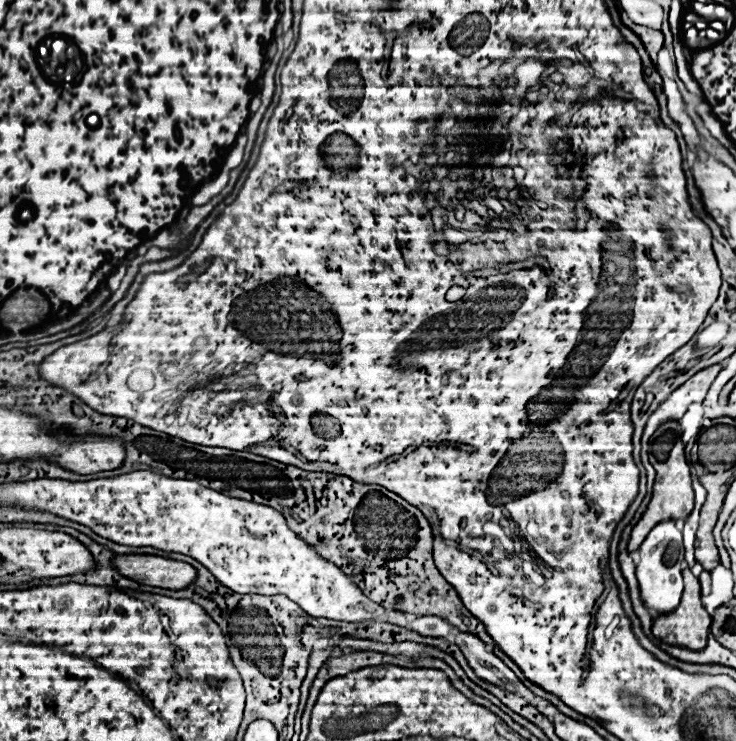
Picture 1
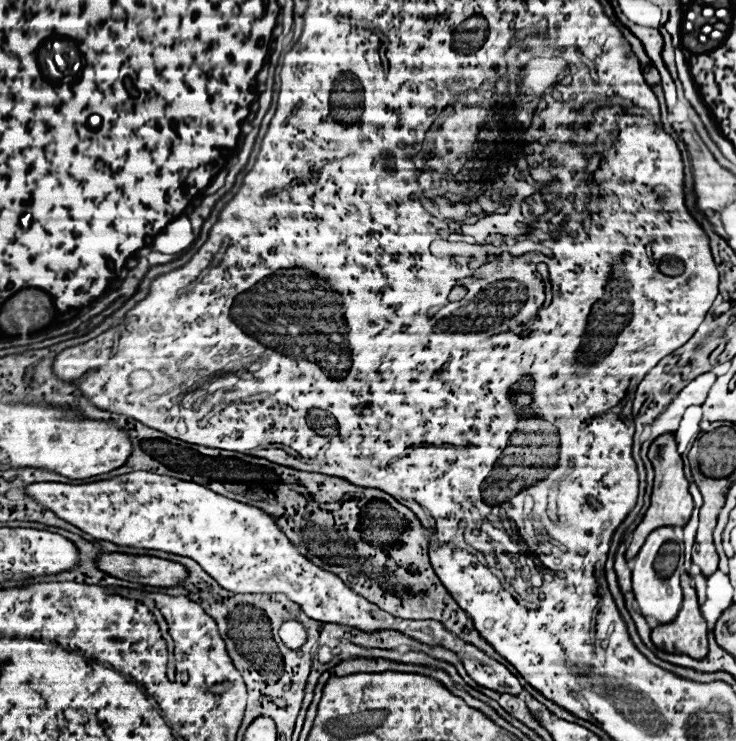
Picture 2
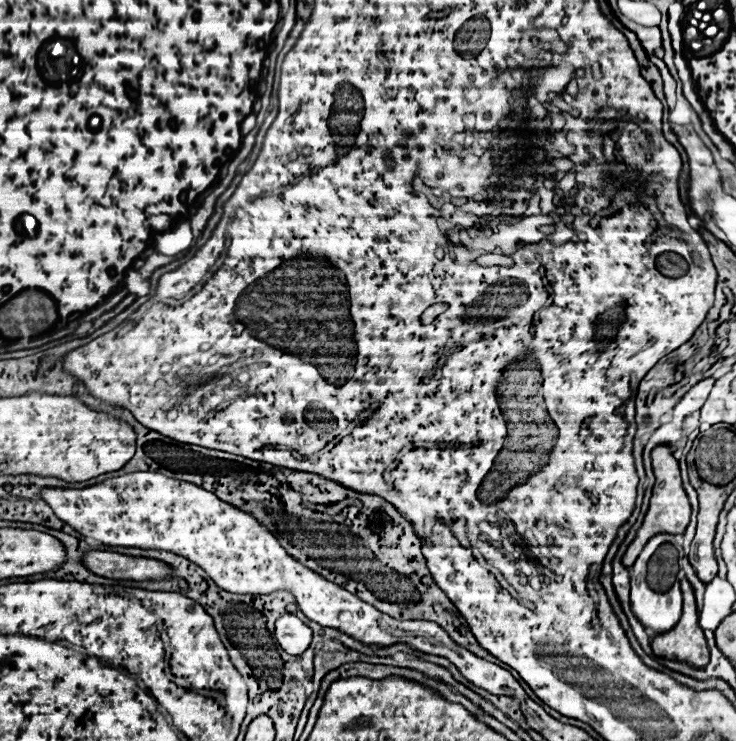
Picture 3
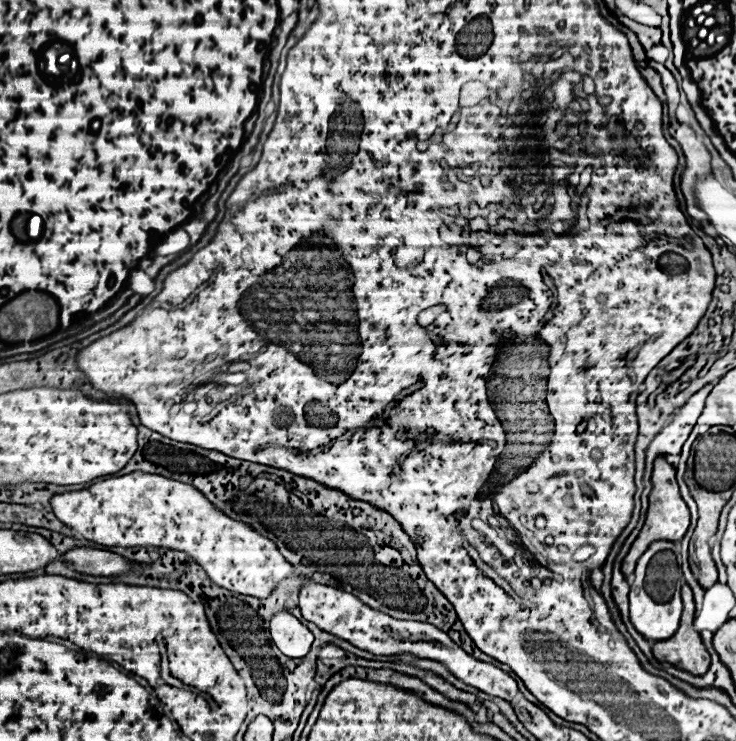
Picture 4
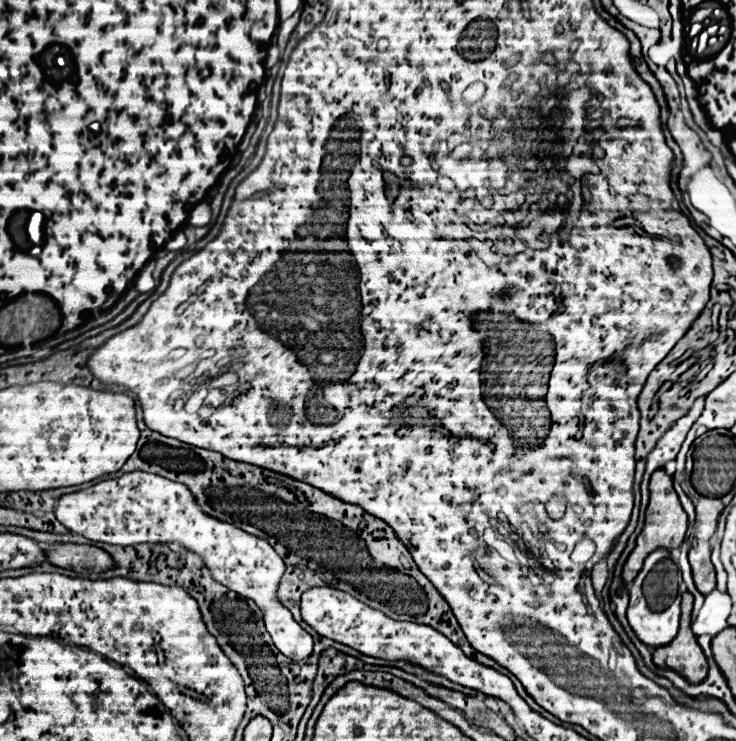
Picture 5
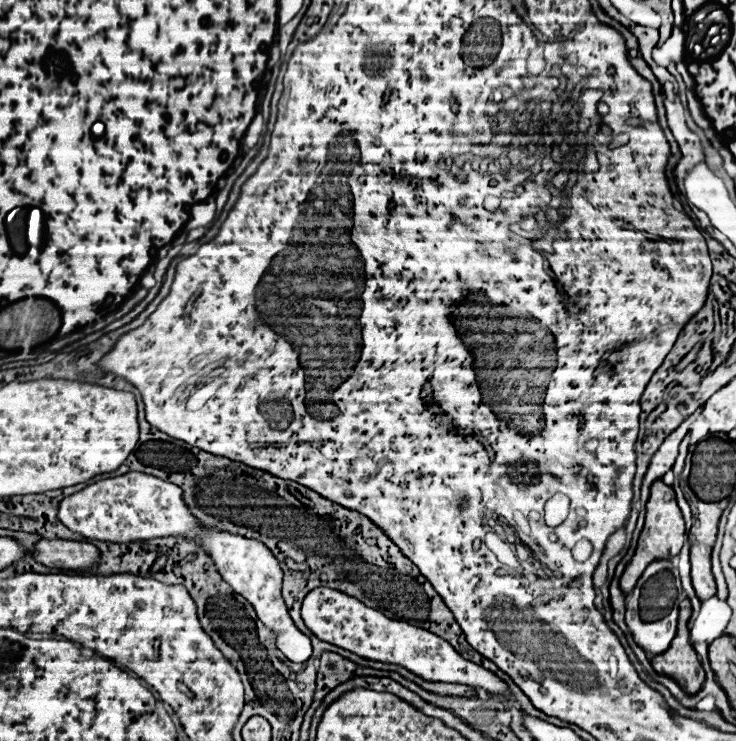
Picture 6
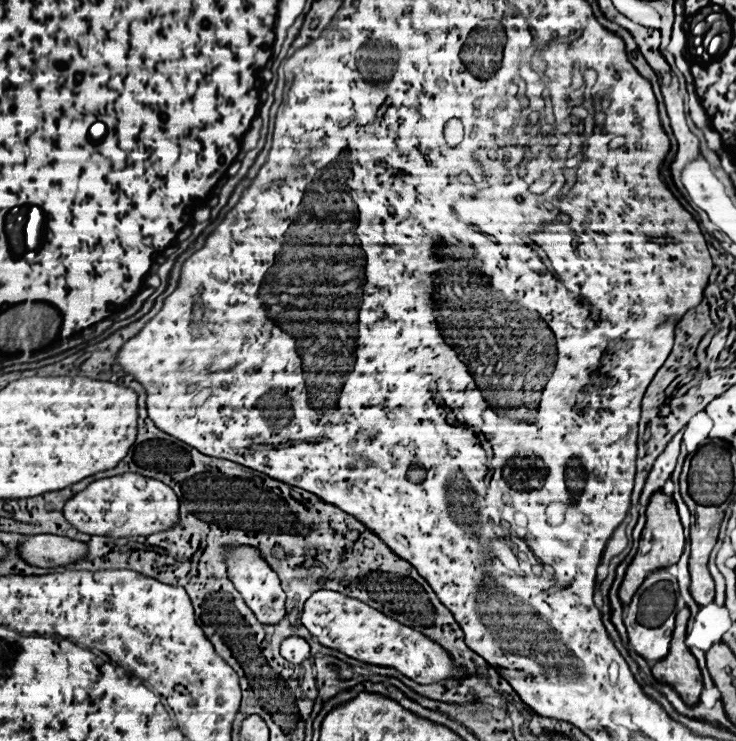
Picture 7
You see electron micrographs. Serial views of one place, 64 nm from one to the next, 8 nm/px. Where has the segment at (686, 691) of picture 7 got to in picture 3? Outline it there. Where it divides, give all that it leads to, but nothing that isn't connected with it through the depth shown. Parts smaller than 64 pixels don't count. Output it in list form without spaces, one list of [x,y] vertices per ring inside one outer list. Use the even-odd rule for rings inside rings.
[[[686,578],[680,584],[682,584],[682,594],[684,594],[682,616],[674,628],[654,636],[652,650],[656,656],[664,656],[670,660],[682,660],[682,662],[702,668],[708,662],[710,652],[706,646],[704,630],[698,624],[694,590]]]

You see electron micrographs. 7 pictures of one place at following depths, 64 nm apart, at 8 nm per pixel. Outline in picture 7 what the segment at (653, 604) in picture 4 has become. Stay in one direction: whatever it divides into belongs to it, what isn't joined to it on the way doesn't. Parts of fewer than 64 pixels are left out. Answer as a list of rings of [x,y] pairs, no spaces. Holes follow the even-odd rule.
[[[652,574],[642,582],[642,586],[638,588],[638,592],[634,594],[634,598],[630,600],[630,604],[626,606],[626,618],[624,618],[624,624],[626,624],[626,630],[628,630],[628,640],[632,644],[632,648],[644,656],[650,664],[660,660],[660,656],[666,656],[668,654],[668,646],[670,646],[670,640],[672,640],[672,630],[674,630],[674,616],[676,616],[676,610],[670,618],[666,618],[666,622],[658,628],[646,628],[642,624],[636,622],[636,606],[638,606],[638,600],[642,596],[642,592],[652,584]]]

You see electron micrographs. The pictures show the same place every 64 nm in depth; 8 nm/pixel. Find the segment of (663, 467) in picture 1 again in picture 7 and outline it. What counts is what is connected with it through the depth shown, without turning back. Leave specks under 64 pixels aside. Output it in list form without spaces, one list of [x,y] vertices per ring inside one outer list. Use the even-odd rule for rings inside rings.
[[[658,490],[652,494],[652,498],[648,502],[648,510],[646,510],[646,526],[652,532],[652,540],[650,540],[652,548],[648,554],[638,552],[626,570],[626,576],[620,586],[620,600],[624,606],[634,596],[636,588],[644,582],[644,576],[648,576],[648,572],[652,572],[652,568],[664,568],[664,566],[676,564],[678,558],[682,556],[682,550],[684,550],[684,532],[682,532],[682,522],[678,518],[678,508],[676,508],[674,500],[668,494],[664,494],[664,490]]]

